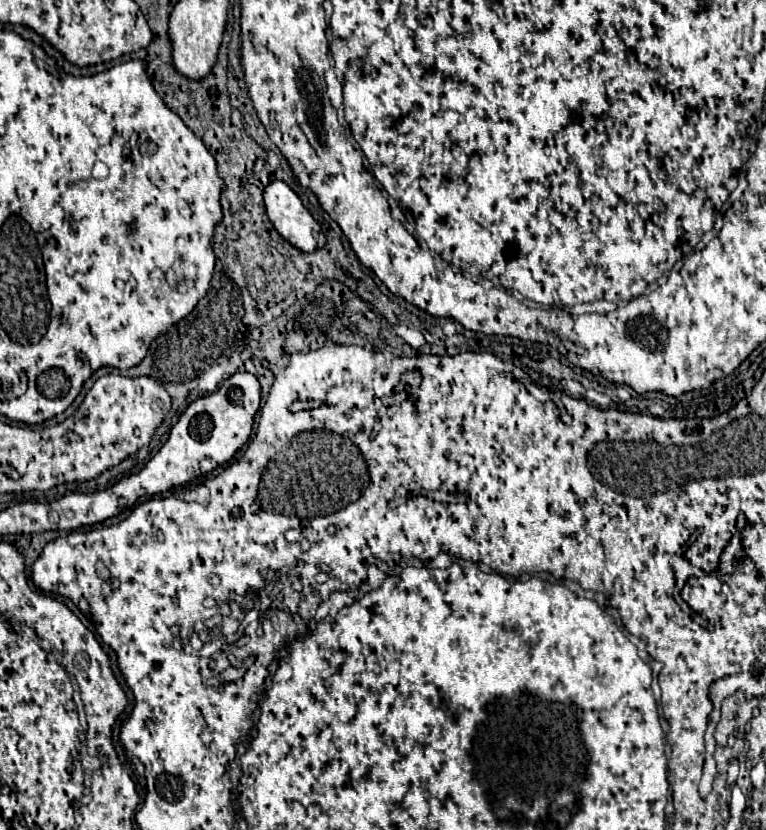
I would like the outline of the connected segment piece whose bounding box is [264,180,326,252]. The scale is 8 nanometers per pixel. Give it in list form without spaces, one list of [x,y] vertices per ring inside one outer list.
[[[274,180],[264,188],[266,212],[280,236],[284,236],[294,248],[312,252],[324,246],[326,236],[320,224],[304,208],[296,192],[282,180]]]

